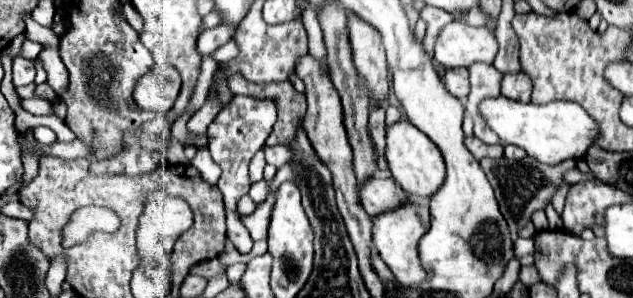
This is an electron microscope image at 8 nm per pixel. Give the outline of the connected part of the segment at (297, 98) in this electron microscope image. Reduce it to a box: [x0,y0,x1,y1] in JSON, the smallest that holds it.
[228,76,307,145]

